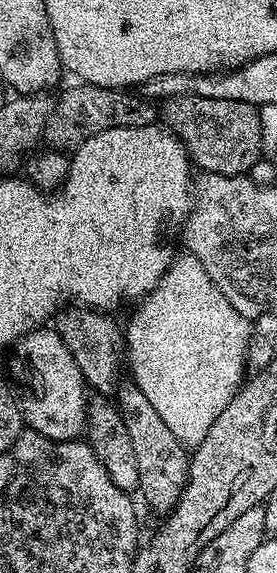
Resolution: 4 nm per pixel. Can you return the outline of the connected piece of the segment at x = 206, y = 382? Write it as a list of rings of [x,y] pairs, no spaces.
[[[187,251],[173,256],[162,279],[135,306],[132,318],[126,325],[126,361],[132,365],[131,380],[150,399],[154,411],[158,411],[185,447],[195,447],[206,439],[206,431],[214,427],[214,419],[222,415],[226,403],[235,395],[246,377],[248,340],[252,334],[252,321],[243,317],[233,307],[230,299],[218,291],[214,279],[206,275],[206,267]]]

